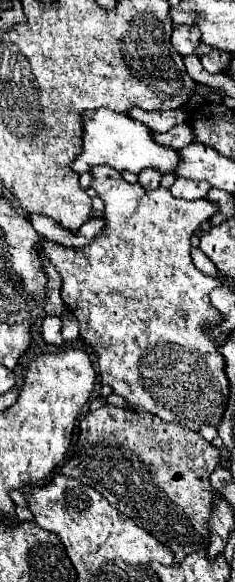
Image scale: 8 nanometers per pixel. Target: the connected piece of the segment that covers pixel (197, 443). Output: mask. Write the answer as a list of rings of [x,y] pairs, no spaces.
[[[105,405],[97,411],[89,411],[81,419],[75,453],[65,461],[61,473],[99,491],[117,511],[125,513],[157,541],[165,543],[175,555],[175,565],[179,565],[189,553],[193,553],[193,549],[199,551],[209,545],[209,527],[205,521],[209,519],[213,507],[213,487],[209,483],[209,475],[213,465],[217,465],[215,461],[217,447],[205,441],[199,433],[177,423],[167,423],[153,413],[133,413]]]

